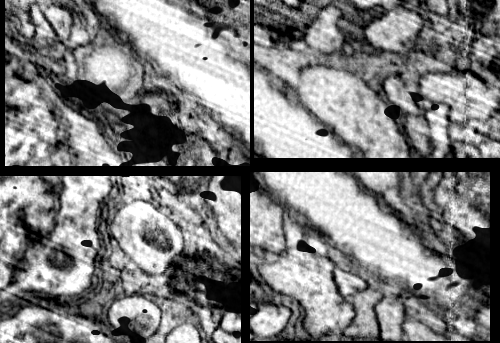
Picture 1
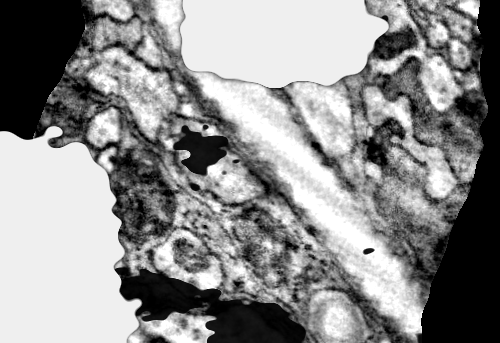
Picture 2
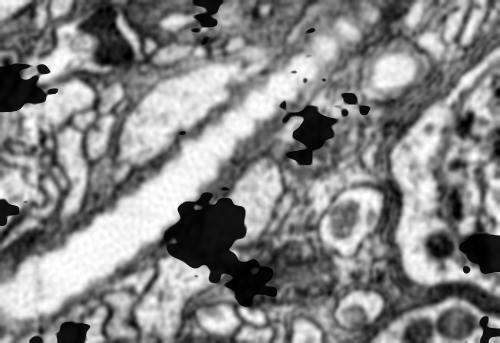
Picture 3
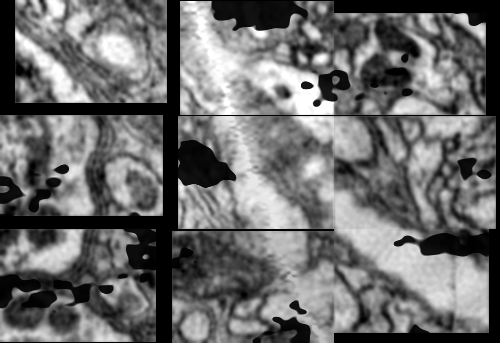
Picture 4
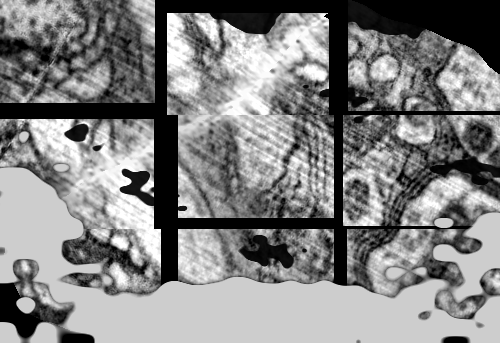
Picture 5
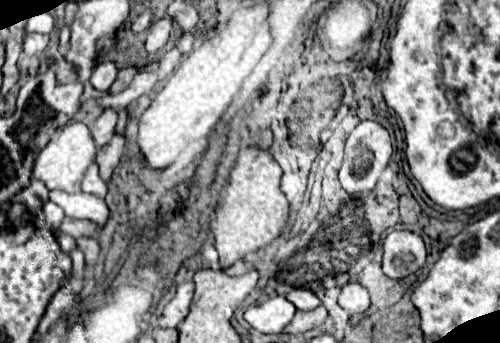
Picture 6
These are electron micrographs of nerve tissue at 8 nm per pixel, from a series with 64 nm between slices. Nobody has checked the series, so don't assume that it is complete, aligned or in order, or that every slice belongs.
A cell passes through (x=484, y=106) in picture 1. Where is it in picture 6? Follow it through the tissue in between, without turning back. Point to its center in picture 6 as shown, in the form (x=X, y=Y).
(x=63, y=164)

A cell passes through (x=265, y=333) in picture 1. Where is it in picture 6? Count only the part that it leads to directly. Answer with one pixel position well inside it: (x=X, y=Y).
(x=270, y=317)

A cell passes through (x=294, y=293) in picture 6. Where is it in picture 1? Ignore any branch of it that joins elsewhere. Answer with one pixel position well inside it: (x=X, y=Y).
(x=233, y=321)

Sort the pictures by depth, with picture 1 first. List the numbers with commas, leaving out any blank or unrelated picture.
1, 2, 3, 4, 5, 6

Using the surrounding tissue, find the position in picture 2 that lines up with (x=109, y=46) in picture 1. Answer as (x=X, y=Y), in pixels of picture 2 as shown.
(x=357, y=325)

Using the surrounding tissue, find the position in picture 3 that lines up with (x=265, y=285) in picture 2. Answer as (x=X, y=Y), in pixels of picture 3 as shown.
(x=362, y=147)

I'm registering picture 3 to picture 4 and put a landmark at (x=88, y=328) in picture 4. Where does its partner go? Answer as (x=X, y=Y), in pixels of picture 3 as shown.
(x=397, y=338)

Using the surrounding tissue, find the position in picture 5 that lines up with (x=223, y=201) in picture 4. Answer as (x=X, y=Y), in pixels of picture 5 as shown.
(x=301, y=153)

